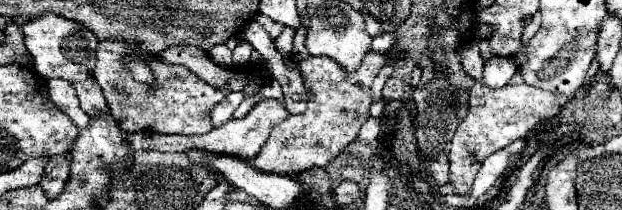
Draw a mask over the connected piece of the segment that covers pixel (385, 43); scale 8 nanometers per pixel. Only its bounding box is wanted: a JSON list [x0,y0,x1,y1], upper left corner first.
[373,32,397,54]

